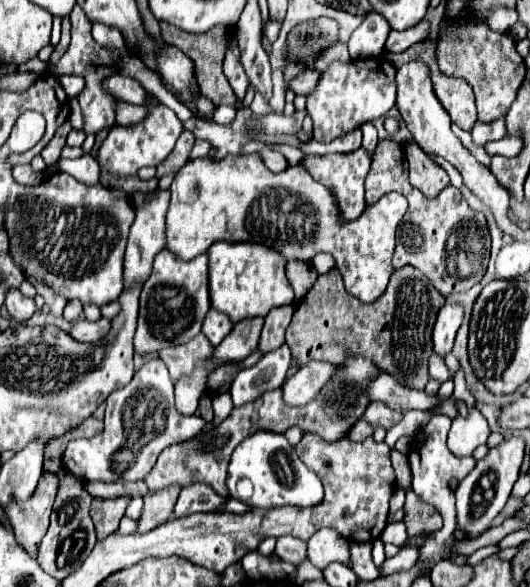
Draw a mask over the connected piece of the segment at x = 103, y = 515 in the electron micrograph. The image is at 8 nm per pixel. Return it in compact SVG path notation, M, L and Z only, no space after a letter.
M118 496L118 498L94 498L94 506L92 506L92 520L96 526L96 534L98 540L110 536L112 532L118 530L118 522L124 516L126 504L128 504L128 496Z

